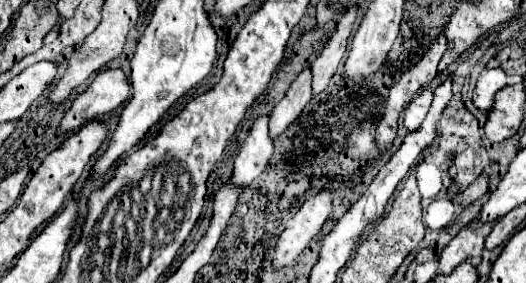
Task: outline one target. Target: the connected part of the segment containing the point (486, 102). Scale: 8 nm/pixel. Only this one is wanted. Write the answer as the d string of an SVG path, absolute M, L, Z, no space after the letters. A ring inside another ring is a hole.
M501 68L483 70L477 78L477 86L473 92L473 104L479 110L489 110L495 92L499 92L507 84L507 74Z

